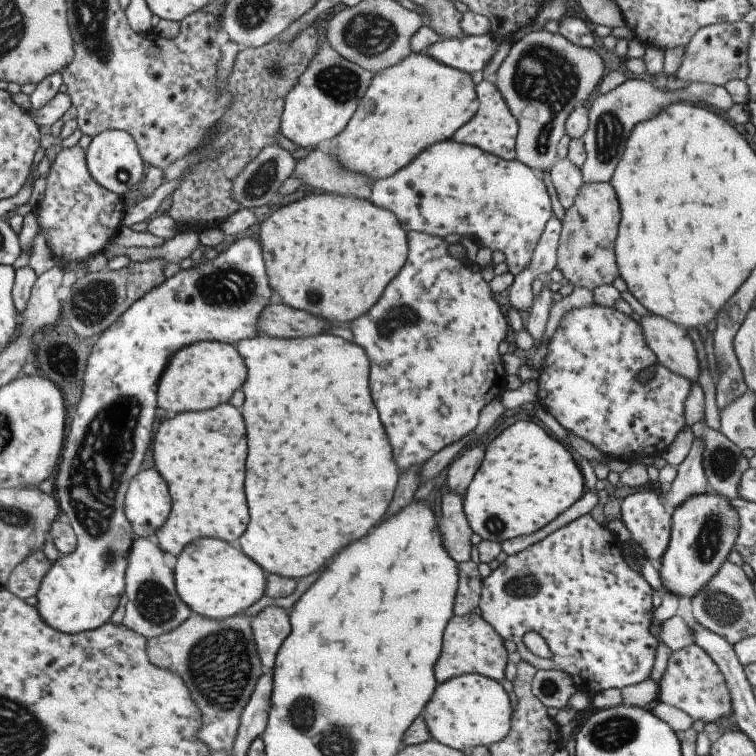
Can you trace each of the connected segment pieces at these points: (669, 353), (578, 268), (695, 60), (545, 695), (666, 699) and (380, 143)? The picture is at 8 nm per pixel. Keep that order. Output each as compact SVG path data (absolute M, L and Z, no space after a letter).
M653 313L642 316L638 323L643 338L655 354L657 362L673 374L697 383L699 362L693 342L685 330Z
M582 184L577 190L573 204L564 210L563 219L560 221L561 232L555 266L572 286L586 288L592 292L594 288L609 285L619 277L613 251L620 212L611 184Z
M735 21L717 22L697 30L684 45L685 54L681 58L681 66L674 72L678 85L699 82L724 86L728 80L743 81L747 78L747 42L751 36L751 27L744 21Z
M536 670L530 682L531 692L546 708L563 708L576 687L572 679L560 670Z
M695 644L679 648L669 655L664 673L657 681L657 699L667 706L683 710L693 722L716 723L719 718L732 716L726 682L715 663Z
M423 51L409 52L409 56L405 56L401 62L372 75L367 90L347 121L347 126L335 138L330 138L328 142L316 147L326 151L331 158L337 158L341 162L341 168L363 174L369 180L376 181L391 176L403 166L407 166L427 146L451 139L453 133L476 113L478 106L479 102L469 74L445 66Z

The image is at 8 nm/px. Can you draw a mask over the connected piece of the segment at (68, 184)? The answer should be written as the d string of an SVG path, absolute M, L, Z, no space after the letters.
M75 144L56 152L45 180L38 222L56 263L86 261L116 236L123 217L124 198L99 186L87 172L84 152Z

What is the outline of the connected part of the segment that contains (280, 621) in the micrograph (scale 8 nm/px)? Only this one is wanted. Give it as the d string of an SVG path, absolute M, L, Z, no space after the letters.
M266 606L251 617L249 628L263 672L271 671L275 652L290 631L288 611Z

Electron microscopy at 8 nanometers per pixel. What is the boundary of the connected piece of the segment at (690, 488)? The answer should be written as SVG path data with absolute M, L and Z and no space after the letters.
M693 438L688 454L685 455L683 462L674 467L676 470L675 478L667 486L666 494L661 496L665 506L672 510L685 502L691 496L708 492L705 488L705 475L701 464L703 454L703 442L699 438Z

